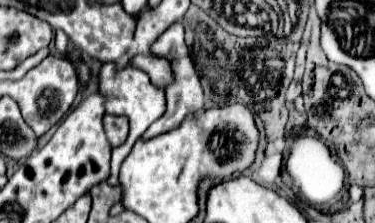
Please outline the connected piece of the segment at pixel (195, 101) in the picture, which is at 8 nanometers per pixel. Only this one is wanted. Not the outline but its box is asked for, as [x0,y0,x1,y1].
[141,23,203,139]

